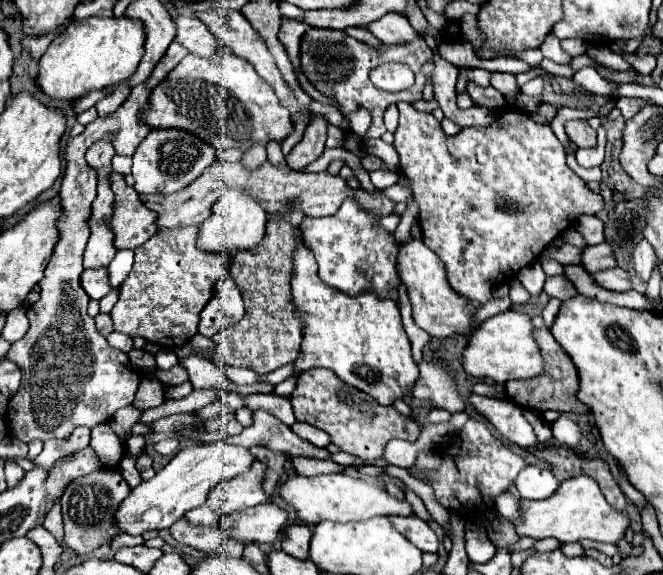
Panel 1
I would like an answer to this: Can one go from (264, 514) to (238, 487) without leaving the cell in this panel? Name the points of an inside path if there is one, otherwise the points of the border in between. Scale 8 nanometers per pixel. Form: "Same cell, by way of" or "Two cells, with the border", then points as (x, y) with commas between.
Two cells, with the border (219, 528), (220, 521), (223, 520), (223, 518), (225, 518), (226, 515), (244, 510), (245, 508), (250, 508), (251, 506), (272, 502)

